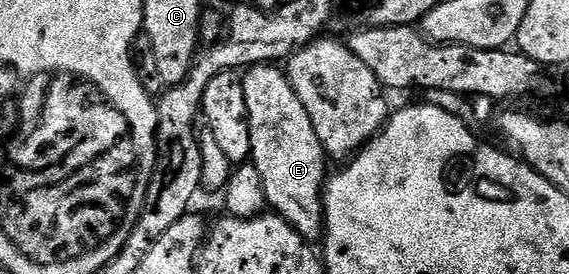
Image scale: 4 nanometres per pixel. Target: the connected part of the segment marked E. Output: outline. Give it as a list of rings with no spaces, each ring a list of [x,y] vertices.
[[[273,64],[254,66],[244,75],[243,96],[247,96],[251,128],[251,165],[263,176],[268,209],[287,220],[299,236],[306,240],[320,239],[325,225],[323,191],[327,181],[327,155],[319,136],[315,136],[303,100],[295,96],[286,71]]]

